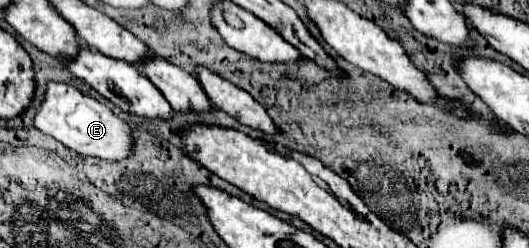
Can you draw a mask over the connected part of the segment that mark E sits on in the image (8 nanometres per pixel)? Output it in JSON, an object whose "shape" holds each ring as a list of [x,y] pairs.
{"shape":[[[49,82],[43,106],[35,116],[35,128],[41,130],[43,134],[57,138],[69,150],[75,150],[81,156],[119,162],[123,158],[129,158],[135,148],[135,136],[131,132],[131,126],[125,120],[115,116],[99,100],[81,94],[77,88],[69,84]]]}

